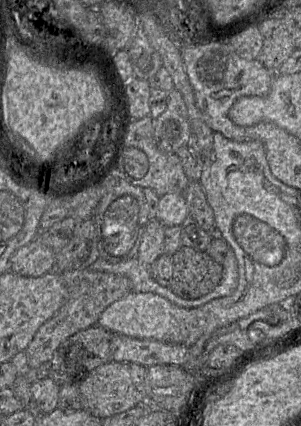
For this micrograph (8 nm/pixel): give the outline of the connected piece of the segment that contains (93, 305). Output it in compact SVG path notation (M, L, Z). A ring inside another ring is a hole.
M90 269L60 273L67 289L67 301L59 311L38 329L25 352L29 368L49 363L59 346L75 333L95 326L103 311L132 292L131 281L121 275Z

